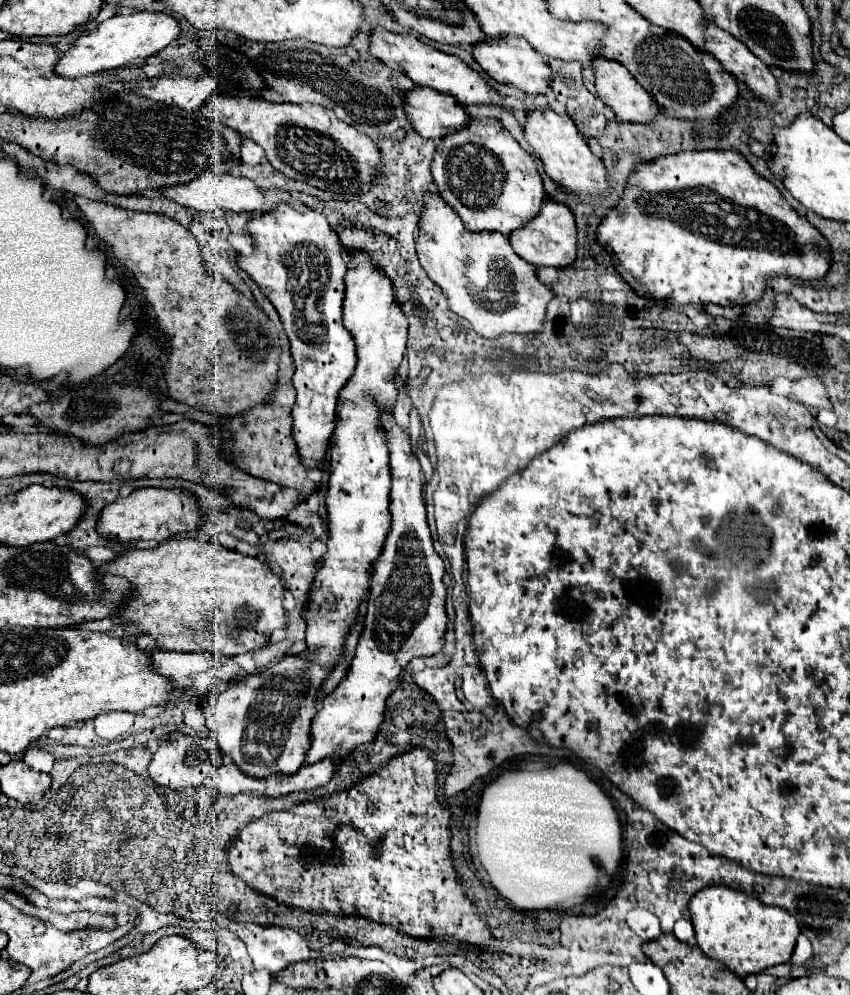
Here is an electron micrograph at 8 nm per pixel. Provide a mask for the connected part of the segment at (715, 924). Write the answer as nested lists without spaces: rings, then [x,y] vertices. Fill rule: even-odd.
[[[713,885],[697,891],[689,901],[689,911],[699,949],[707,957],[725,963],[741,979],[761,973],[767,967],[787,963],[791,959],[795,939],[801,933],[799,923],[789,911],[765,905],[727,885]]]

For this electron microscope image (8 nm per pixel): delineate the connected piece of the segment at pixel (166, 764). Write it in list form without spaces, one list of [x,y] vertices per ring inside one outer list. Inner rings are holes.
[[[183,733],[171,735],[167,741],[163,741],[153,755],[149,763],[149,775],[157,785],[167,785],[171,789],[189,789],[197,787],[209,777],[209,773],[221,765],[221,751],[213,737],[185,737]]]

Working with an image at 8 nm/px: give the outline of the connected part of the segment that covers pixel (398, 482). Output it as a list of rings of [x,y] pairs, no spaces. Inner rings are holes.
[[[385,413],[381,417],[381,425],[385,425],[385,433],[387,433],[387,441],[389,441],[387,445],[389,445],[389,453],[391,453],[391,481],[393,481],[391,505],[389,505],[389,511],[393,515],[391,533],[385,539],[381,557],[373,565],[375,575],[373,575],[373,583],[371,583],[373,587],[371,587],[371,597],[369,597],[367,615],[365,615],[365,629],[363,629],[363,635],[359,637],[357,653],[351,661],[347,677],[345,677],[345,681],[341,681],[337,685],[337,689],[331,695],[325,697],[323,709],[313,719],[311,747],[305,757],[305,763],[309,763],[309,765],[323,761],[323,759],[331,759],[331,761],[347,759],[359,745],[373,743],[373,739],[377,737],[379,725],[383,723],[383,717],[385,717],[385,699],[401,683],[401,673],[405,671],[407,663],[415,657],[435,655],[443,647],[443,635],[445,635],[445,627],[447,627],[445,583],[443,583],[445,565],[443,565],[441,557],[437,555],[437,551],[433,549],[429,525],[425,519],[425,503],[423,503],[423,495],[421,495],[423,471],[421,471],[417,457],[411,453],[407,433],[401,431],[401,427],[397,427],[391,413]]]

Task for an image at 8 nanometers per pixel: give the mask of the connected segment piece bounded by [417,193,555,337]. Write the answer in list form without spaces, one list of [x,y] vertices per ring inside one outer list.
[[[439,193],[425,195],[425,211],[419,221],[419,239],[417,255],[421,267],[427,271],[431,281],[439,285],[449,301],[449,307],[459,317],[467,319],[471,327],[483,337],[497,337],[503,333],[537,333],[543,327],[547,303],[555,293],[545,287],[537,277],[537,267],[521,259],[509,243],[509,237],[503,233],[469,233],[463,229],[461,217],[441,201]]]

